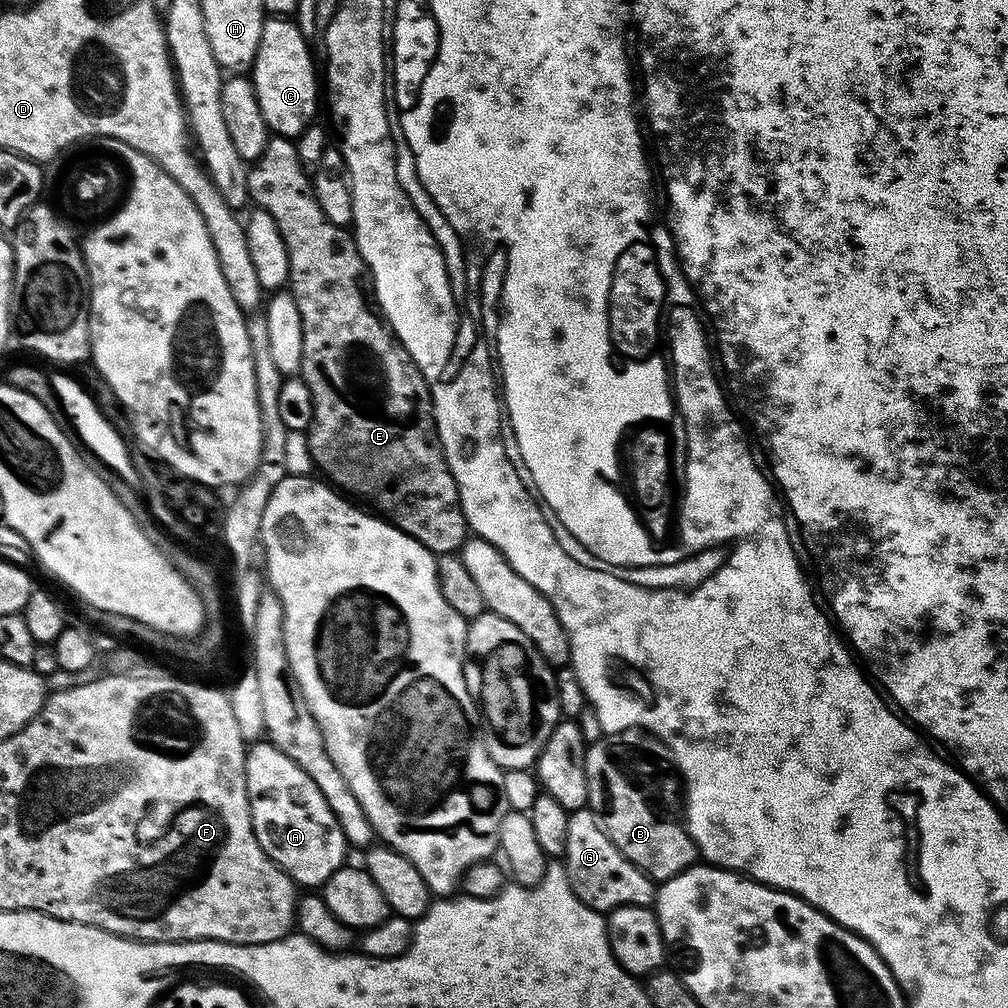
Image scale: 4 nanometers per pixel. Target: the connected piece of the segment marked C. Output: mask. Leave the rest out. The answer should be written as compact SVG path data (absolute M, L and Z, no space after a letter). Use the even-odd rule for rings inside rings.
M265 19L256 61L250 69L250 79L269 133L295 138L317 119L318 68L312 65L312 52L308 48L311 48L309 41L305 40L304 31L295 19Z

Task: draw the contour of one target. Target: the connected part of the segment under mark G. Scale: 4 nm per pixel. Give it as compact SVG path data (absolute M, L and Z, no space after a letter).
M587 806L579 808L577 812L569 815L568 821L570 826L566 829L566 854L562 857L562 863L574 894L587 908L607 914L618 906L648 906L655 901L657 885L645 872L638 870L638 866L631 864L618 850L618 846L614 846L614 842L610 842L610 838L600 827L600 819L593 814L591 808Z

